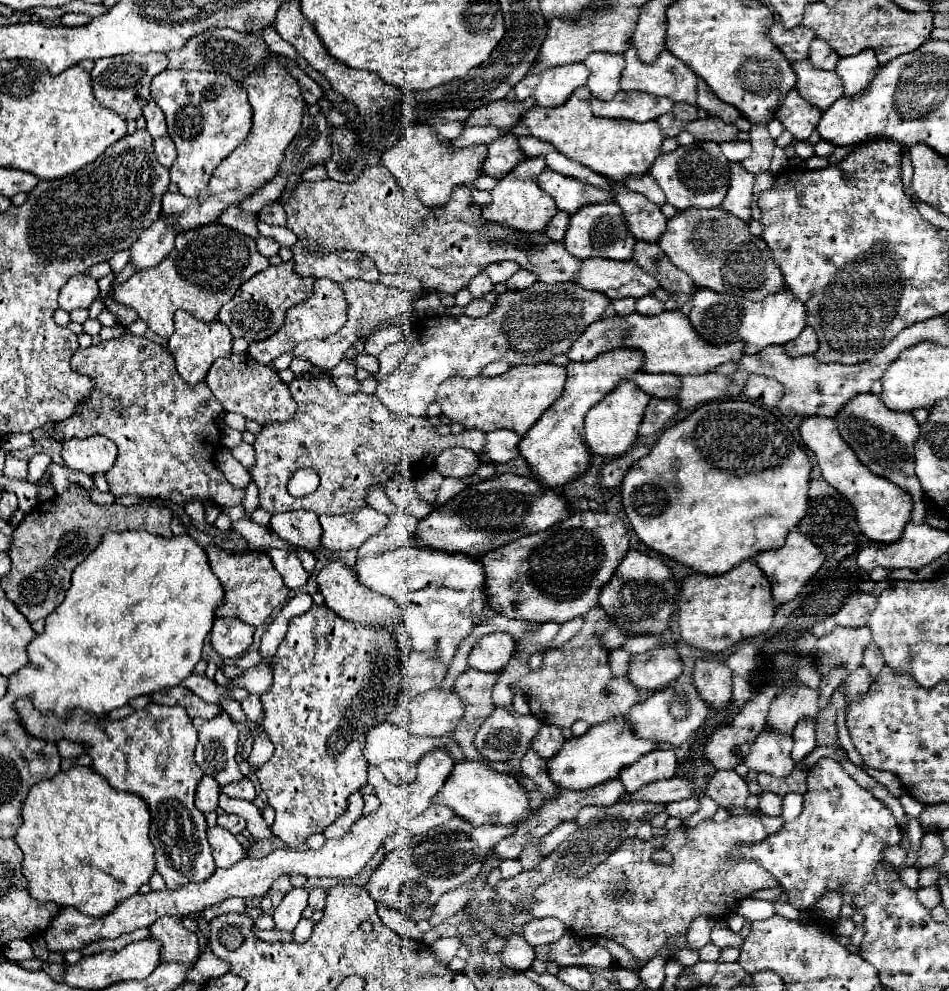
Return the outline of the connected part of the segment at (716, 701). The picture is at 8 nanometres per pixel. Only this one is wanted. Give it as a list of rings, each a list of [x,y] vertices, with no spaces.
[[[698,659],[694,665],[694,685],[702,699],[712,707],[720,707],[732,697],[732,669],[722,661]]]

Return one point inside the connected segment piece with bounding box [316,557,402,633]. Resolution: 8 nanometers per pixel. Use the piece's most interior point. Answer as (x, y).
(345, 595)

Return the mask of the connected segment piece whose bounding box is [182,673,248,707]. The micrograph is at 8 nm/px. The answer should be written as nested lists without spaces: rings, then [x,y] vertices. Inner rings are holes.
[[[192,673],[190,677],[186,677],[186,681],[182,681],[182,685],[186,685],[186,689],[190,689],[192,693],[196,693],[198,697],[202,697],[206,703],[212,703],[216,707],[220,707],[222,699],[236,699],[236,701],[244,701],[248,697],[246,689],[238,689],[238,687],[222,687],[216,681],[208,679],[206,675],[196,675]]]

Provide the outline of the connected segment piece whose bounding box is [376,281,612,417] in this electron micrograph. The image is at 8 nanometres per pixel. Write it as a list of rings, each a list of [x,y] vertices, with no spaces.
[[[536,281],[528,289],[506,289],[496,297],[492,311],[478,319],[466,315],[426,317],[410,333],[410,343],[404,338],[394,342],[404,343],[404,357],[400,367],[378,383],[376,397],[392,411],[422,417],[434,401],[436,387],[446,377],[480,375],[482,367],[492,361],[504,361],[514,367],[550,363],[556,355],[566,355],[584,329],[604,317],[610,301],[604,293],[588,291],[578,283],[546,285]]]

